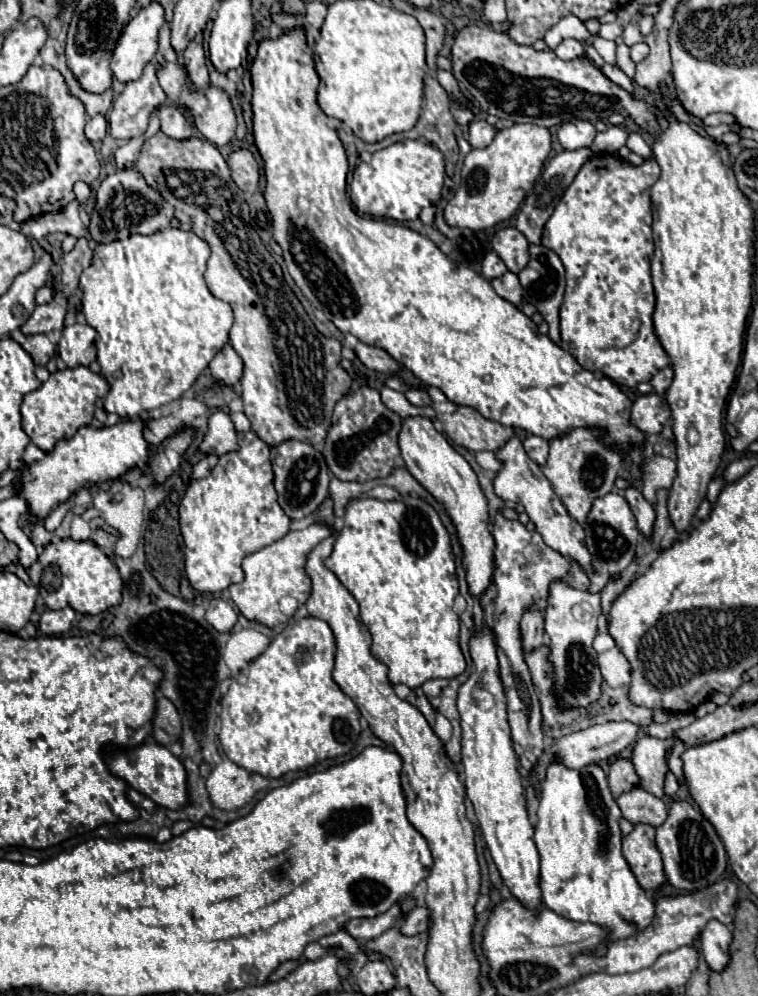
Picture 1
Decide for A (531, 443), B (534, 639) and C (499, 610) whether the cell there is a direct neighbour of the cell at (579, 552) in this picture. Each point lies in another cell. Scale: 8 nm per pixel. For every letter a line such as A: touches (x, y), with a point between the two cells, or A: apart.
A: touches (528, 455)
B: apart
C: touches (550, 546)

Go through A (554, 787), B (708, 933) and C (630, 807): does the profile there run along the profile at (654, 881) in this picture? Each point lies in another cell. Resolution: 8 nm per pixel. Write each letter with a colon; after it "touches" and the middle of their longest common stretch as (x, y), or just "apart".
A: touches (630, 868)
B: apart
C: touches (646, 824)

